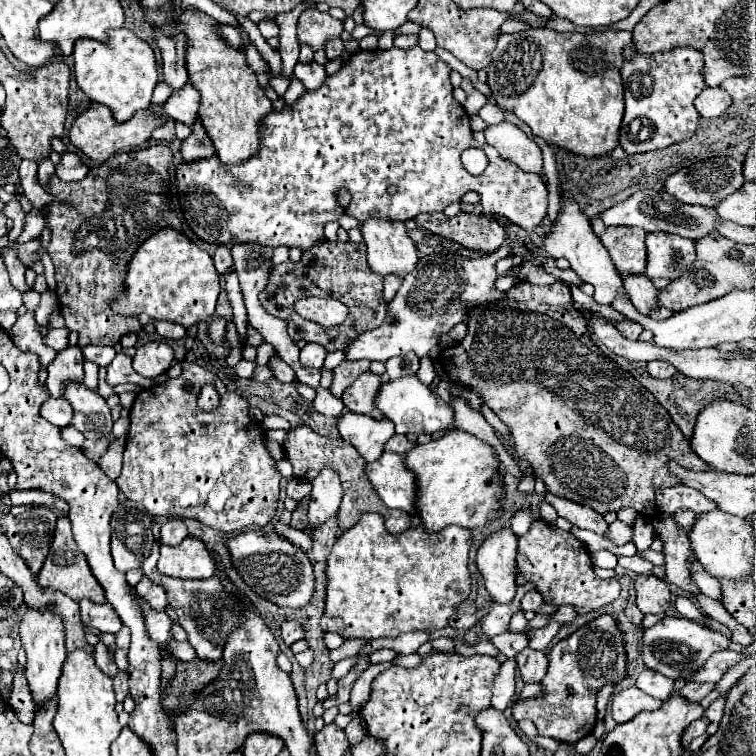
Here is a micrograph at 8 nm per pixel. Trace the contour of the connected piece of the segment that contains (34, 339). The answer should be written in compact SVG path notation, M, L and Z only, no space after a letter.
M28 311L24 313L22 317L18 317L18 321L14 323L14 327L10 329L10 337L14 341L14 345L22 351L32 351L32 353L38 353L40 355L40 361L42 361L42 371L40 371L40 379L38 383L44 385L46 383L46 367L48 363L54 359L54 351L50 351L50 347L46 347L40 331L38 331L38 325L34 321L34 313Z

